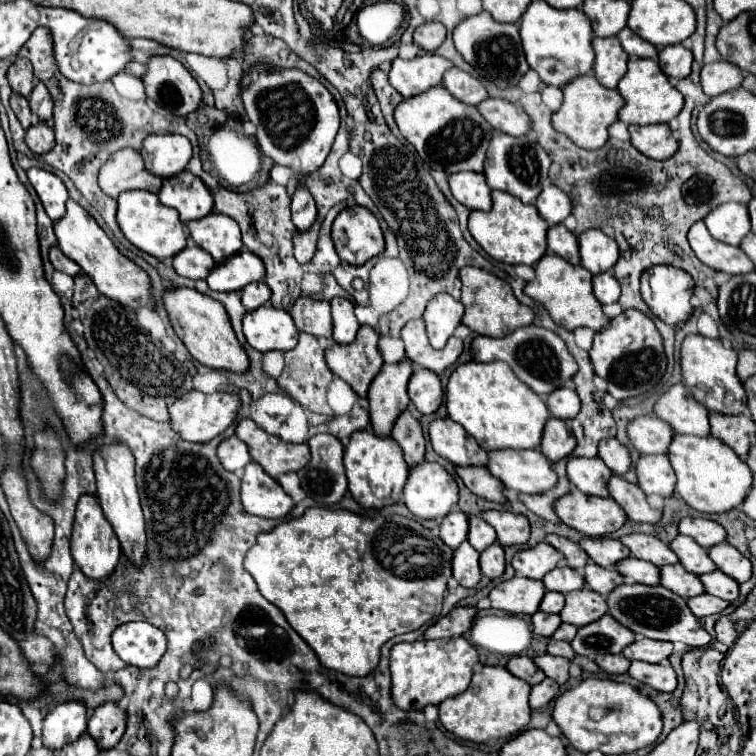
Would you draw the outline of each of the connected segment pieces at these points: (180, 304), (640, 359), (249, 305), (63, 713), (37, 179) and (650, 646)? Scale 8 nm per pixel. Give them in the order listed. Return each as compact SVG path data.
M169 288L163 294L163 306L167 310L175 334L181 338L181 342L187 346L189 354L197 362L209 368L231 372L245 372L249 368L249 358L233 334L225 308L217 304L213 298L193 288Z
M625 310L623 314L613 318L607 328L599 330L589 354L595 374L607 382L607 392L617 400L649 392L663 378L667 368L661 334L655 328L653 320L639 310Z
M263 280L261 282L251 282L249 286L243 288L241 302L247 310L257 310L257 308L265 306L269 300L271 300L271 290Z
M69 700L51 708L43 720L43 746L59 750L87 730L87 706L83 700Z
M37 166L29 168L27 170L27 176L29 176L29 182L35 188L37 196L41 198L47 216L51 220L61 218L61 214L65 214L65 202L69 198L67 188L61 182L61 178L55 176L53 172L43 170L43 168L37 168Z
M641 638L641 640L635 640L633 644L629 644L621 654L627 660L643 660L643 662L659 664L661 660L669 658L671 652L673 652L673 644L671 642Z

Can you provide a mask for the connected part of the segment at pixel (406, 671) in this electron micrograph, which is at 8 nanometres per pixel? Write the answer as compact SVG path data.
M461 636L395 644L389 656L393 704L399 710L423 710L429 704L439 706L445 698L453 698L467 690L477 662L479 656L475 646Z

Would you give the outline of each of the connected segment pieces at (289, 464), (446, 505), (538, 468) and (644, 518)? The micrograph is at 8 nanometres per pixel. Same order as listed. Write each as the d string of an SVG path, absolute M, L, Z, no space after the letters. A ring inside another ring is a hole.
M243 418L237 424L235 434L249 446L251 458L261 464L263 470L275 480L281 474L298 472L309 462L307 444L283 442L279 436L261 430L251 418Z
M423 460L419 466L411 466L407 484L403 488L403 498L407 508L421 520L441 520L445 514L449 514L453 510L453 506L457 504L457 482L455 478L437 462L427 462Z
M497 450L497 454L489 454L487 468L507 488L513 488L523 494L545 494L557 484L557 474L551 462L541 454L541 450Z
M615 474L609 480L609 492L611 492L611 498L615 502L619 502L619 506L625 510L629 520L647 522L647 524L655 524L661 520L663 512L659 508L651 508L647 504L647 498L637 484L631 484L625 478Z

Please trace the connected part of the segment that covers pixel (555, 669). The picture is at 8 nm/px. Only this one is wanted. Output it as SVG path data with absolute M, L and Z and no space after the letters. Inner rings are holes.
M543 654L533 658L535 666L541 668L549 678L553 678L557 684L565 684L569 678L569 660L561 658L561 656L551 656L551 654Z

